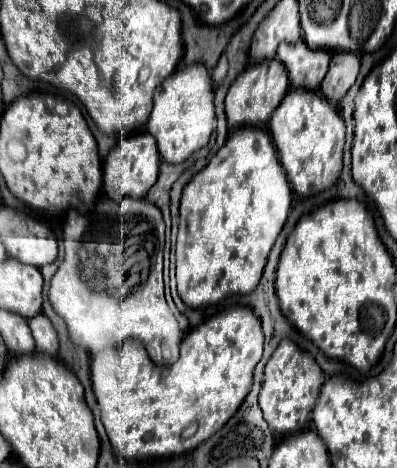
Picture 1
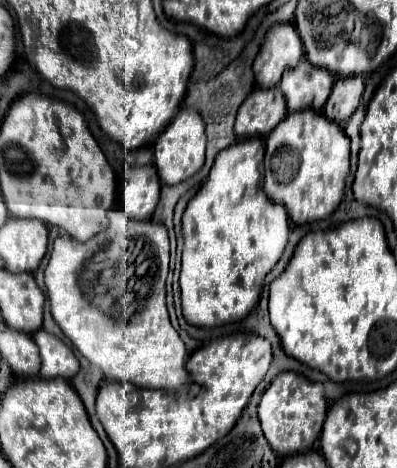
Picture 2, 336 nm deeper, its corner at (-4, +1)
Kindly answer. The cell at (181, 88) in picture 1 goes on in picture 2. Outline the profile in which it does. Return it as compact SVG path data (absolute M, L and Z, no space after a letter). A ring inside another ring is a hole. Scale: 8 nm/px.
M181 109L177 117L169 123L169 127L159 135L155 147L155 167L161 175L161 183L165 185L179 185L191 175L195 175L205 163L205 123L201 115L193 109Z

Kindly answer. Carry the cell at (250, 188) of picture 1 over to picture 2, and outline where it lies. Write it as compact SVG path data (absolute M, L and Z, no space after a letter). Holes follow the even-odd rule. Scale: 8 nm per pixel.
M249 137L221 151L207 183L183 213L185 243L179 281L183 315L193 327L217 327L245 319L257 305L265 275L287 245L289 215L261 187L259 161L263 155L265 147L259 137Z

